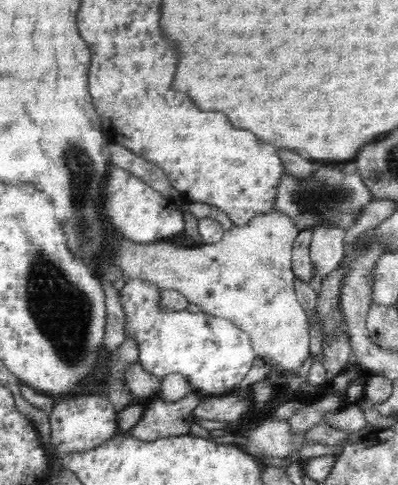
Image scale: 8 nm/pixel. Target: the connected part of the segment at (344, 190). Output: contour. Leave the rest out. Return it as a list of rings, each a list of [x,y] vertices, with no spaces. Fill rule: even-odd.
[[[321,166],[313,178],[309,180],[297,180],[295,176],[285,174],[279,180],[277,186],[275,201],[272,202],[272,210],[279,211],[291,222],[295,223],[296,230],[312,231],[309,228],[317,228],[319,226],[333,226],[349,229],[351,222],[357,218],[359,208],[365,206],[367,202],[373,200],[370,190],[364,182],[361,182],[359,174],[351,176],[351,174],[343,174],[335,168],[327,168]]]

